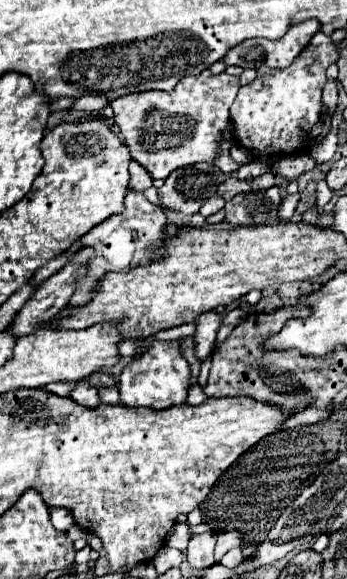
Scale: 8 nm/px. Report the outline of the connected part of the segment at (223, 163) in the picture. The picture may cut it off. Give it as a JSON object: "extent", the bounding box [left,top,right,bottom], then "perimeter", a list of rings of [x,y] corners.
{"extent":[215,139,241,173],"perimeter":[[[225,139],[221,141],[221,153],[219,153],[219,157],[215,159],[215,165],[217,165],[223,173],[235,173],[235,171],[241,167],[239,163],[235,163],[235,161],[231,159],[231,155],[229,155],[229,145],[227,145]]]}

